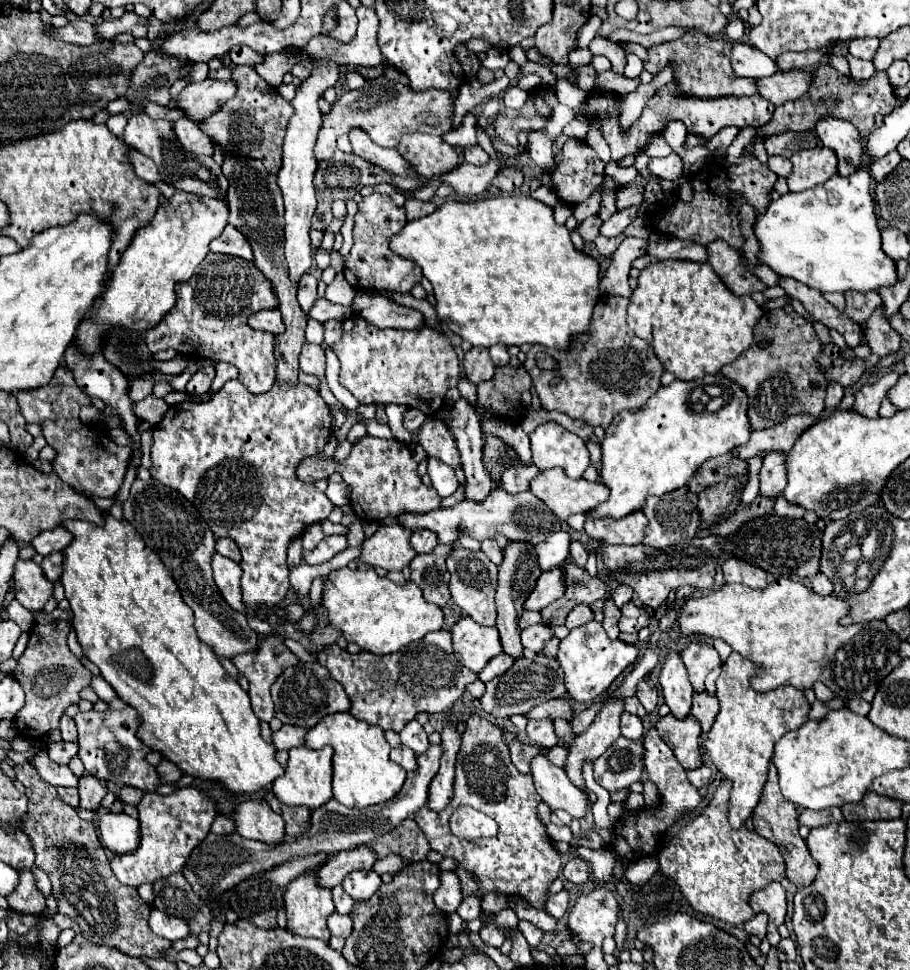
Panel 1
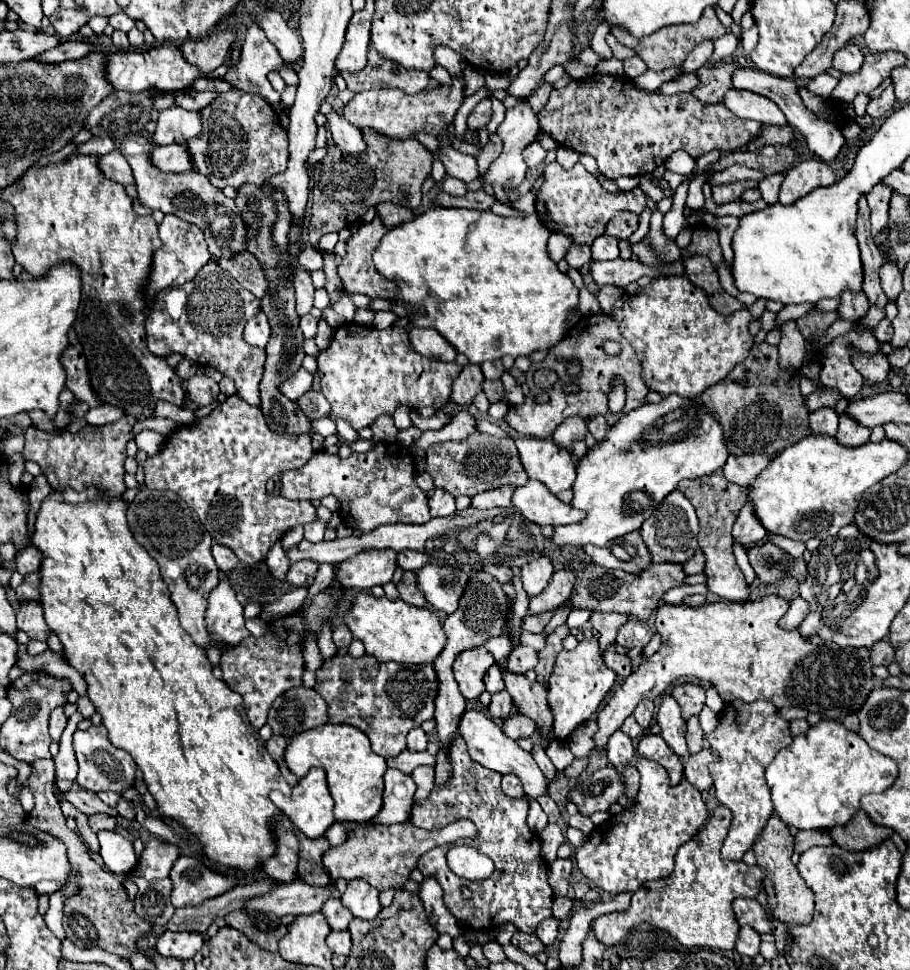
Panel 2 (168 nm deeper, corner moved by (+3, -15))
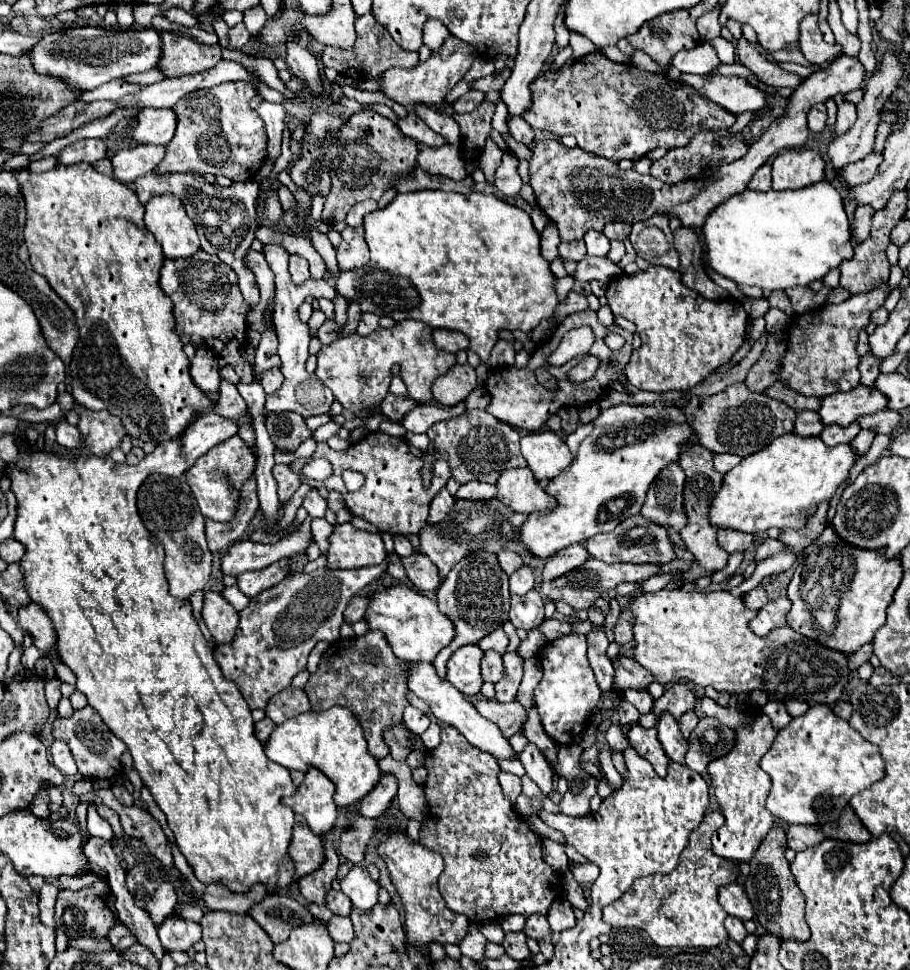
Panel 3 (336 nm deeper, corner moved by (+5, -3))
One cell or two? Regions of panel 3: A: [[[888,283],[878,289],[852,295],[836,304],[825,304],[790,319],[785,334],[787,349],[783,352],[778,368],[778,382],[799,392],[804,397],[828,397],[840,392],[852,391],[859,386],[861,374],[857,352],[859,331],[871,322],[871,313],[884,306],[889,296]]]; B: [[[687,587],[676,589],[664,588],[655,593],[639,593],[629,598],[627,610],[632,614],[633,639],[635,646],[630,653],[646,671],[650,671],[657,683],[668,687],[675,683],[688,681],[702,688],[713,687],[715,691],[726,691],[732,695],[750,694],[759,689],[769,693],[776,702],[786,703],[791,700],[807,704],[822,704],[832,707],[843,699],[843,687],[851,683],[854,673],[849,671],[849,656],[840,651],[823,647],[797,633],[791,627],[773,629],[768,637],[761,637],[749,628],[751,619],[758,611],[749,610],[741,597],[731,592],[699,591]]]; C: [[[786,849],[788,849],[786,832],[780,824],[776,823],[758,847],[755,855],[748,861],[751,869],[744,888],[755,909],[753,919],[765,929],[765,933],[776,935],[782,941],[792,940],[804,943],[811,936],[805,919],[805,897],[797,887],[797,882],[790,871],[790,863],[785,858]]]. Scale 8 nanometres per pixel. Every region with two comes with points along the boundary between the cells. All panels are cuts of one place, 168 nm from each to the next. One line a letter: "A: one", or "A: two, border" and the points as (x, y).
A: one
B: one
C: one

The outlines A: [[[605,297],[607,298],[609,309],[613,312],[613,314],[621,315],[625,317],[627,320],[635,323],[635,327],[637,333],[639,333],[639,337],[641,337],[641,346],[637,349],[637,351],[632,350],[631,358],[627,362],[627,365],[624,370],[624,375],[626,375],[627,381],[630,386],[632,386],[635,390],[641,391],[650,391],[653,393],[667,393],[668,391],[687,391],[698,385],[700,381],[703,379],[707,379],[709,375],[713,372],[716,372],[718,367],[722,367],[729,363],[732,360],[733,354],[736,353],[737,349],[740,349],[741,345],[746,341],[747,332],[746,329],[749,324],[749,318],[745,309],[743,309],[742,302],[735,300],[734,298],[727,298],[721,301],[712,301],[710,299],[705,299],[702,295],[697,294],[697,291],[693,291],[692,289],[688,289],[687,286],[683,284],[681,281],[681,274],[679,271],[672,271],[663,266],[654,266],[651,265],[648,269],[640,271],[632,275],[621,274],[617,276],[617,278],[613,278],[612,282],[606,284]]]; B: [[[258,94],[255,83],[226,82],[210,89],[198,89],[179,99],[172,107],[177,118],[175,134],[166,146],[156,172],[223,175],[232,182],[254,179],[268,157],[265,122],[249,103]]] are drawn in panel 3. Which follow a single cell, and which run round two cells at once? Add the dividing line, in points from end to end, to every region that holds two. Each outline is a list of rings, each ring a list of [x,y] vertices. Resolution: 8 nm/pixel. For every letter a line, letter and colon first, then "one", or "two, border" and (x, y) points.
A: one
B: one

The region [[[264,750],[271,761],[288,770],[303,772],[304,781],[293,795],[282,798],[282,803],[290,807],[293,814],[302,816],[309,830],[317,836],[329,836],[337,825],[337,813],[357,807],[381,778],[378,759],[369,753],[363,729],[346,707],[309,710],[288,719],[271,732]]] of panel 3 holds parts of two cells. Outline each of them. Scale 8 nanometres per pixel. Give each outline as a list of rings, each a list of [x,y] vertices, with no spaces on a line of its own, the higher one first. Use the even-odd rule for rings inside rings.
[[[333,706],[323,711],[309,710],[288,719],[283,724],[277,725],[275,730],[271,732],[269,740],[264,744],[264,750],[268,759],[286,767],[288,770],[300,771],[305,774],[308,768],[316,767],[316,769],[322,771],[335,784],[334,803],[339,810],[357,807],[361,799],[364,799],[365,795],[368,795],[369,791],[377,786],[377,782],[381,778],[382,771],[379,769],[378,759],[375,759],[369,753],[363,729],[352,711],[349,711],[346,707]]]
[[[310,767],[301,785],[293,795],[282,798],[282,803],[290,807],[293,814],[302,816],[315,835],[327,837],[336,827],[335,819],[340,813],[334,803],[334,794],[335,784],[322,771]]]

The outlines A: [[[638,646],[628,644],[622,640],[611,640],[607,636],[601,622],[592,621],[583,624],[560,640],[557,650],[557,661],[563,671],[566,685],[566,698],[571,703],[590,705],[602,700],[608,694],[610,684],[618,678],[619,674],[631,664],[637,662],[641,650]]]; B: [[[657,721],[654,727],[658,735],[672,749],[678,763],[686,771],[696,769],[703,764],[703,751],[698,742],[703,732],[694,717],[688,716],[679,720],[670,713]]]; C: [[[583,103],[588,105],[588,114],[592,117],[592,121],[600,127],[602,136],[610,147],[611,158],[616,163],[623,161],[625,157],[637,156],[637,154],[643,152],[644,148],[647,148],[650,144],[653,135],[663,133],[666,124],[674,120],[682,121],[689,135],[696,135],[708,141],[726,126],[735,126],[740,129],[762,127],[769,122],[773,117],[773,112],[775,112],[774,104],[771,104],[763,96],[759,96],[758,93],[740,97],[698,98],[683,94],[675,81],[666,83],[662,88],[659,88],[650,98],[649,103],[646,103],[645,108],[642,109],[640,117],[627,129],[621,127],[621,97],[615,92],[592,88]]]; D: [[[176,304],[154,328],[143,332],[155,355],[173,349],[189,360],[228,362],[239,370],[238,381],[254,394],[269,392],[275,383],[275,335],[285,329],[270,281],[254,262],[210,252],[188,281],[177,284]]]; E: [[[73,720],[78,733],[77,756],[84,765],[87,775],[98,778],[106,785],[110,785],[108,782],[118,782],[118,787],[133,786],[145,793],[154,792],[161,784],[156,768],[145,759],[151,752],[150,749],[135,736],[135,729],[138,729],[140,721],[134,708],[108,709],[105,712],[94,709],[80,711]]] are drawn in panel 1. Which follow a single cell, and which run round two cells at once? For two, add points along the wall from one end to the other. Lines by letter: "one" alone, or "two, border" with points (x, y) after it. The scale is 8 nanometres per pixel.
A: one
B: one
C: one
D: two, border (276, 309), (260, 309), (246, 318), (251, 327), (269, 331), (274, 335)
E: one

